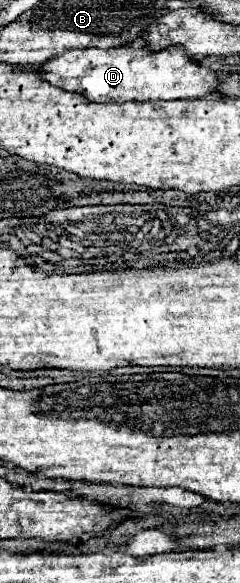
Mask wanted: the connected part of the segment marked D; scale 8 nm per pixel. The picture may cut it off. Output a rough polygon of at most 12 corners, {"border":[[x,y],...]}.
{"border":[[183,47],[75,49],[39,77],[95,103],[199,99]]}

